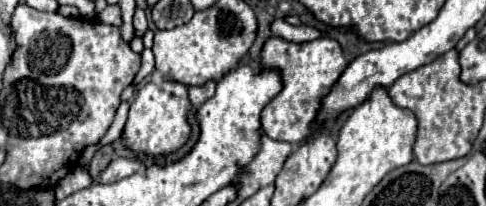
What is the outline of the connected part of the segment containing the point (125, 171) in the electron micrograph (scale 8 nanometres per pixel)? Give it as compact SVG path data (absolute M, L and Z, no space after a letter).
M115 157L111 161L111 165L99 175L99 183L115 183L115 181L121 181L129 175L133 175L137 169L139 169L139 161L137 159L119 159Z

